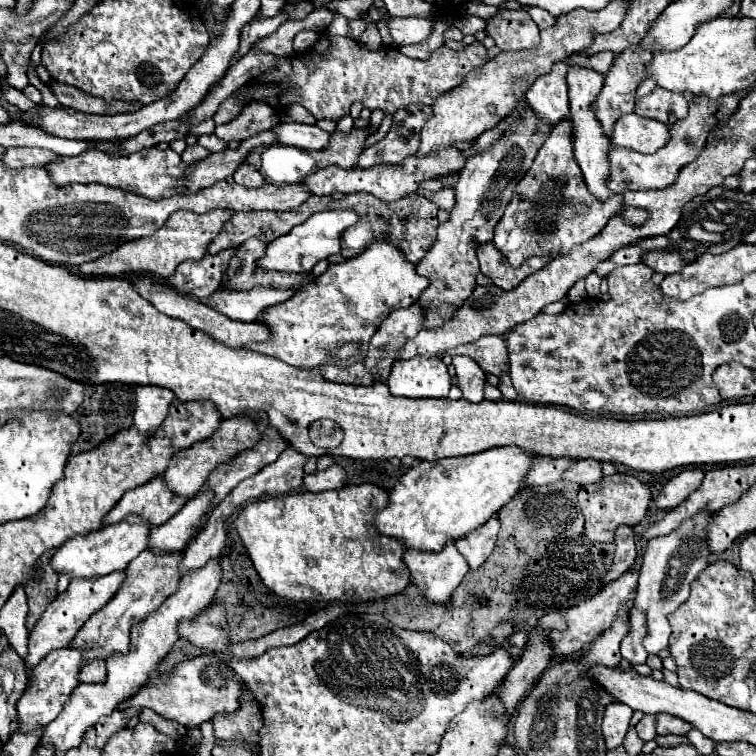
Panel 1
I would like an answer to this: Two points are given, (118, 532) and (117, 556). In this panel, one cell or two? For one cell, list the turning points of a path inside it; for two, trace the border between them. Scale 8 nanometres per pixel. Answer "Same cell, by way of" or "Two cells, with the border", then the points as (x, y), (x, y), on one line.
Same cell, by way of (115, 554)

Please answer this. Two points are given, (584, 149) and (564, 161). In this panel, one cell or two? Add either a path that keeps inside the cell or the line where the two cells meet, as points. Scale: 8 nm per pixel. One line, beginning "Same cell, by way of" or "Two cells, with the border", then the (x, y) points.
Two cells, with the border (569, 119), (572, 124), (575, 161), (583, 172), (583, 177), (589, 191), (592, 193), (592, 196), (598, 197), (600, 200), (608, 199), (614, 194)

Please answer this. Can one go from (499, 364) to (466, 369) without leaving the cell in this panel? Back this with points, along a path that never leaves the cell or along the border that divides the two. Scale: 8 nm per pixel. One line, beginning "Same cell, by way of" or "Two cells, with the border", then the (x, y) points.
Two cells, with the border (453, 356), (462, 355), (470, 357), (472, 360), (476, 361), (476, 364), (479, 365), (479, 367), (486, 374)

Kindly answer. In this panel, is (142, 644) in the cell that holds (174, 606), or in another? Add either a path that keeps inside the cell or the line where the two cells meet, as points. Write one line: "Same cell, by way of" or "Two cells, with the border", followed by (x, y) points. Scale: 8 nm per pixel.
Same cell, by way of (158, 627)

